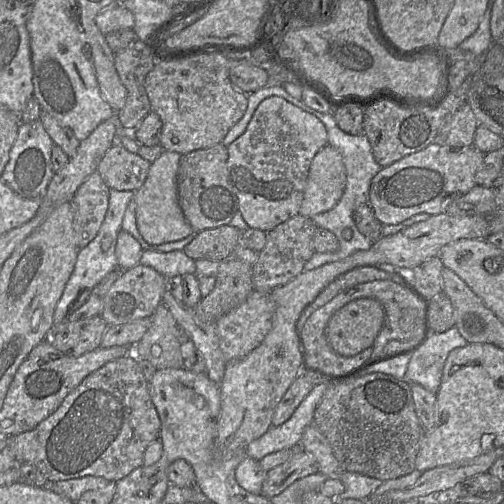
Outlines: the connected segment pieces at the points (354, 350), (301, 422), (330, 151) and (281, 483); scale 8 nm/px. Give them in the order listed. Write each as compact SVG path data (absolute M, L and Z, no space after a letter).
M372 298L354 300L335 312L325 329L331 348L339 355L353 357L373 346L385 313L381 303Z
M328 383L314 386L309 395L297 407L291 418L280 426L271 426L265 434L253 440L246 448L246 455L256 461L260 461L268 454L299 446L304 430L314 422L314 412L328 387Z
M327 144L312 159L299 215L311 218L331 210L341 199L346 170L341 153Z
M305 450L294 451L286 462L267 472L261 495L270 499L295 481L318 472L319 465L312 454Z

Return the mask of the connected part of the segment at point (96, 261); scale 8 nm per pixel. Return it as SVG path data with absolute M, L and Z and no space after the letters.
M110 189L109 206L105 219L96 235L87 246L78 252L74 270L66 283L64 291L57 302L53 322L54 326L61 323L67 314L71 311L71 305L77 299L78 295L85 289L92 289L99 284L105 276L119 268L116 258L116 245L118 234L122 229L122 221L129 202L134 198L133 191L117 191Z

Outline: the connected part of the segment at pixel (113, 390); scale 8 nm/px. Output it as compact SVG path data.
M135 353L125 357L117 358L108 362L100 369L96 370L88 377L86 377L74 390L72 390L61 402L59 407L46 419L41 421L34 429L15 435L6 437L7 446L14 454L17 462L23 464L31 464L35 466L42 475L50 482L54 482L81 478L86 476L102 477L110 482L117 482L127 475L129 475L136 468L143 466L143 459L145 451L149 444L159 438L160 433L160 419L156 408L152 402L149 390L149 383L144 378L140 366L136 361Z

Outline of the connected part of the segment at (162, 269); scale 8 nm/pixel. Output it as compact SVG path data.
M144 250L140 264L155 269L165 278L195 274L195 260L189 258L182 250L155 252Z

